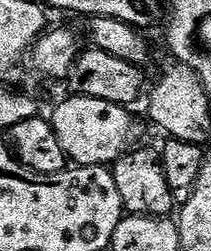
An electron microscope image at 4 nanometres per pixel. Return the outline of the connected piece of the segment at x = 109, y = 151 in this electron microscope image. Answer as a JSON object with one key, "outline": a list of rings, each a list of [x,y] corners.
{"outline":[[[71,95],[49,115],[51,127],[61,141],[61,149],[72,164],[80,167],[105,167],[114,165],[122,155],[136,146],[139,123],[122,103],[110,103],[84,95]]]}

